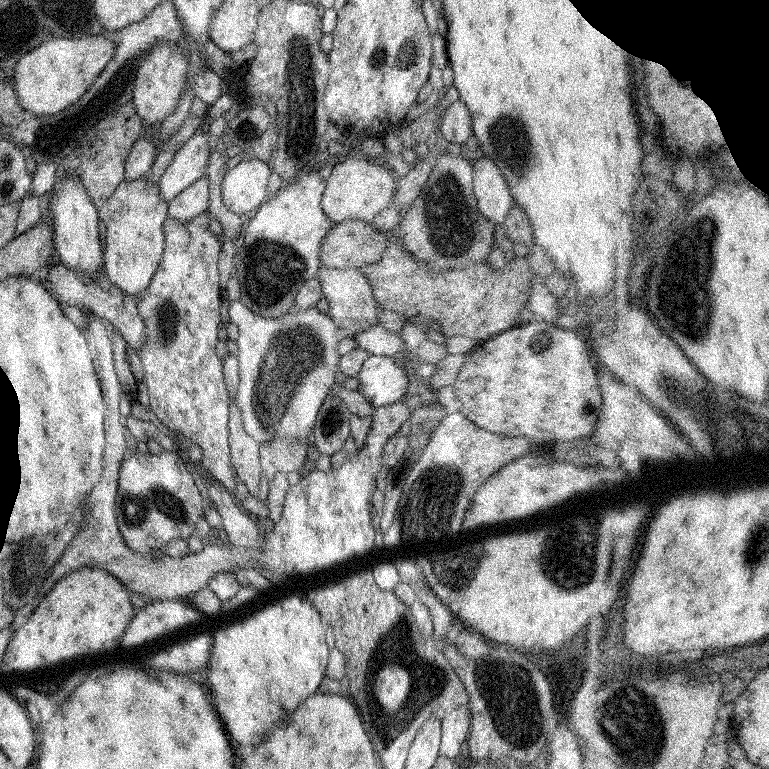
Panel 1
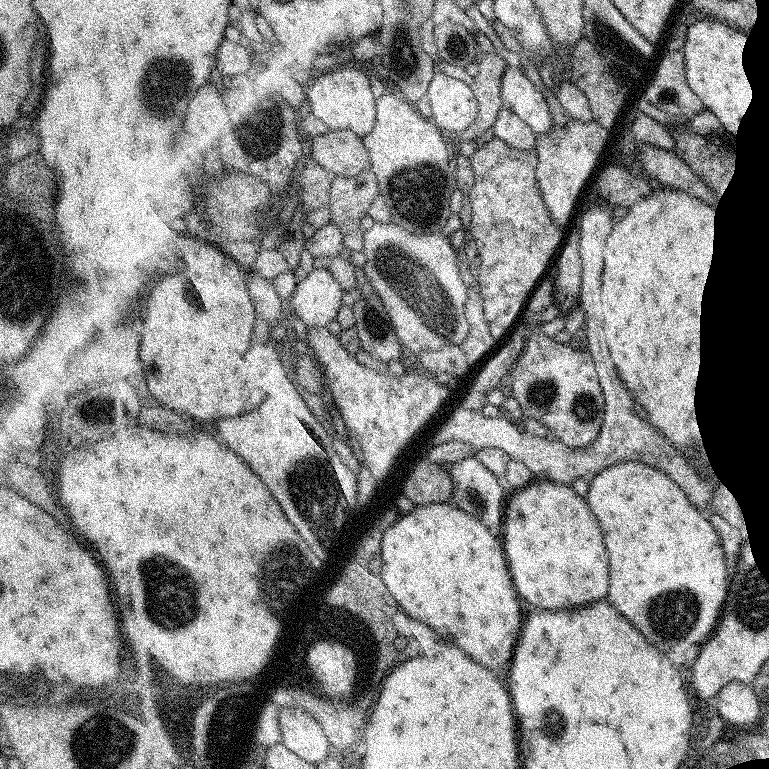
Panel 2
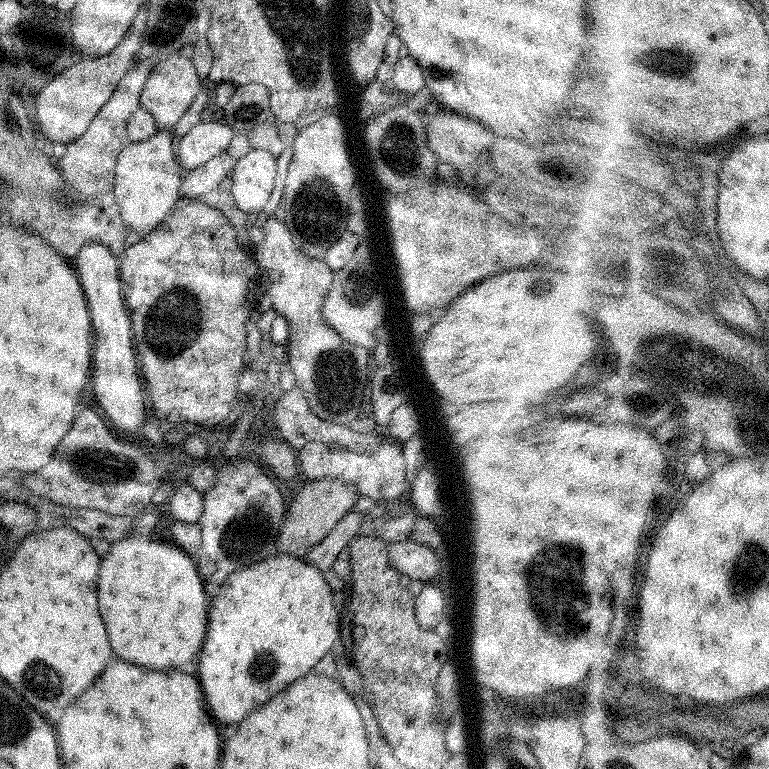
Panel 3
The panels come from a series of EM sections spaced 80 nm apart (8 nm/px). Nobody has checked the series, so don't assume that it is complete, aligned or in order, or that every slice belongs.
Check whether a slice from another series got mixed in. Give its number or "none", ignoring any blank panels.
none

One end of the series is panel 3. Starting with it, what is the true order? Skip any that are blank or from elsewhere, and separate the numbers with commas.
3, 1, 2

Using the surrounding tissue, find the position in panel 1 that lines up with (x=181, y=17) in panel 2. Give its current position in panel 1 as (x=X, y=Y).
(x=496, y=76)

